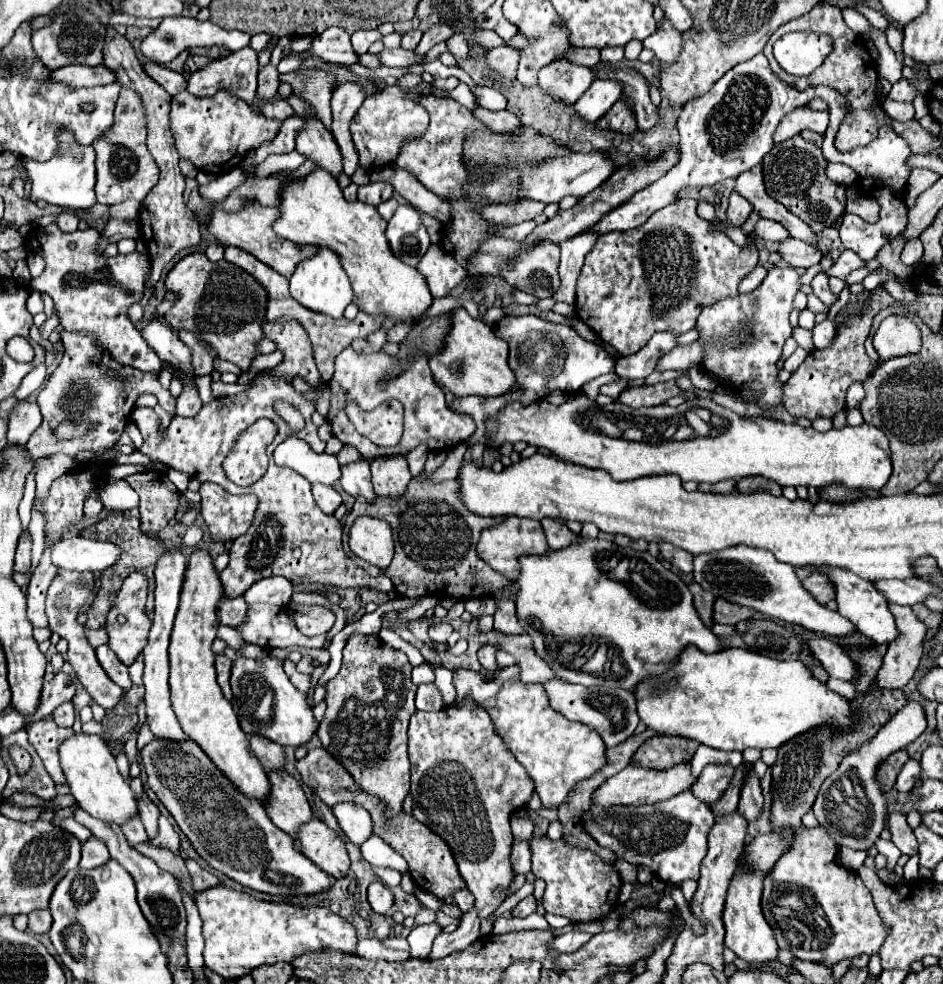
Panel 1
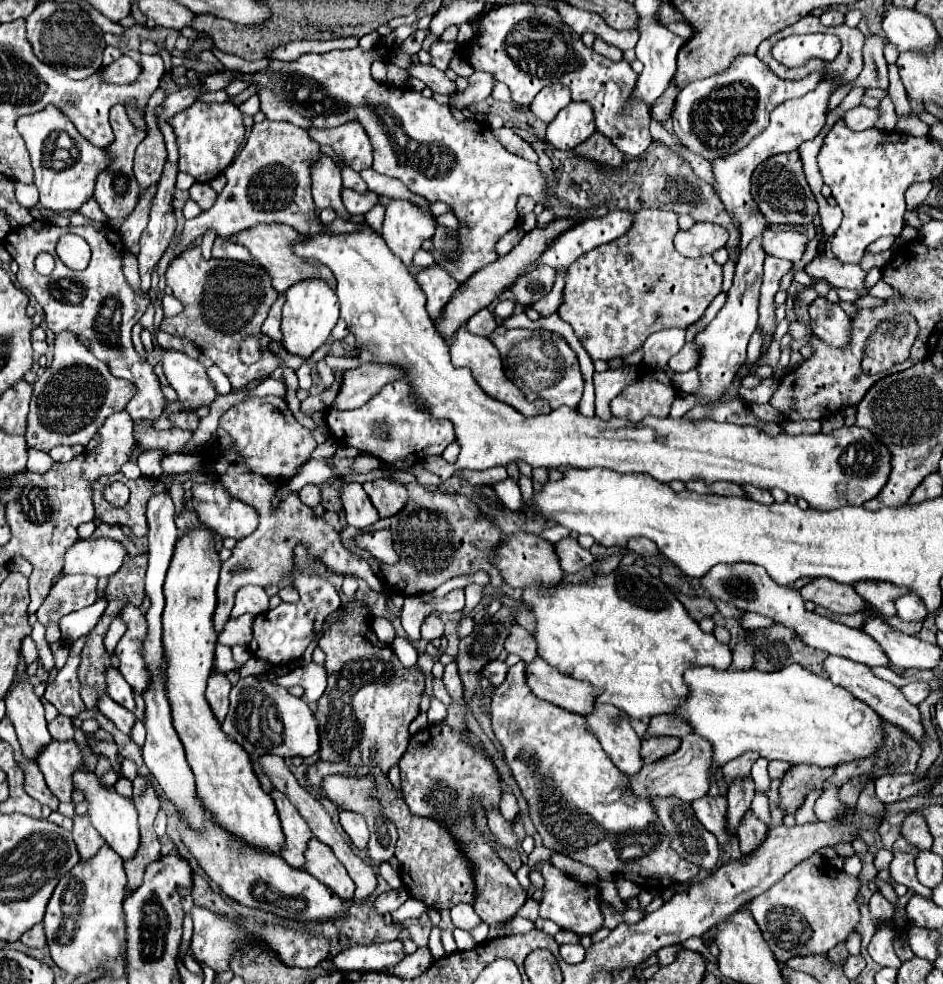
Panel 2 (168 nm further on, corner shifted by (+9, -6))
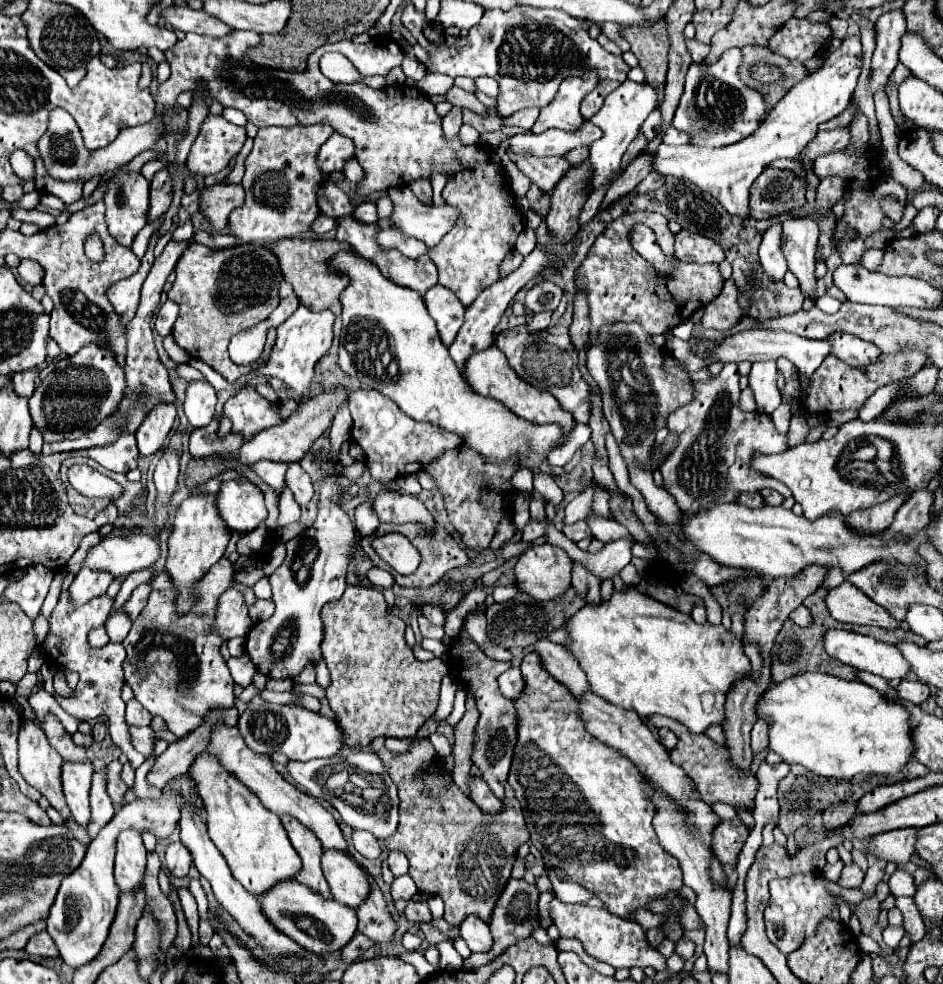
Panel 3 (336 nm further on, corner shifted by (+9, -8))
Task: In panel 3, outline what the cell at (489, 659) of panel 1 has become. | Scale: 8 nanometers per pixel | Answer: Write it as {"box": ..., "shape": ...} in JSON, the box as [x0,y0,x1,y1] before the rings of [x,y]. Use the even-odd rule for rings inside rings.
{"box":[498,667,524,699],"shape":[[[510,667],[508,671],[504,671],[498,677],[498,683],[500,683],[502,695],[508,697],[508,699],[514,699],[522,691],[522,687],[524,687],[524,681],[522,681],[522,675],[520,675],[518,667]]]}

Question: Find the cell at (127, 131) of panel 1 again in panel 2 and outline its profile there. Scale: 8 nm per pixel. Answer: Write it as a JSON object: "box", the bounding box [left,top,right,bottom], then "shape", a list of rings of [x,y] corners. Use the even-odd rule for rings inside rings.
{"box":[94,105,146,225],"shape":[[[114,105],[112,107],[110,123],[112,123],[112,129],[114,129],[114,135],[116,135],[114,143],[108,147],[110,155],[112,155],[112,165],[98,175],[94,197],[96,197],[98,205],[100,205],[100,209],[106,213],[106,217],[110,221],[118,221],[118,225],[122,225],[126,221],[126,217],[134,211],[134,207],[138,203],[138,197],[140,197],[140,185],[138,185],[138,181],[134,177],[134,171],[132,171],[132,159],[134,159],[134,151],[136,151],[138,143],[144,141],[146,131],[140,131],[130,121],[124,105]]]}

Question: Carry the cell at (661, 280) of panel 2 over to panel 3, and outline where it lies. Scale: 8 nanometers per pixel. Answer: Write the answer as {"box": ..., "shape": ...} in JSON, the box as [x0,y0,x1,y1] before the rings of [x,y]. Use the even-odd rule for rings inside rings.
{"box":[576,213,724,339],"shape":[[[630,213],[618,217],[606,227],[604,233],[598,235],[576,273],[576,291],[586,291],[586,301],[590,307],[590,339],[594,339],[598,327],[606,323],[638,323],[648,335],[668,333],[676,325],[690,319],[700,307],[712,303],[722,291],[722,285],[724,277],[720,275],[716,263],[696,265],[682,263],[674,257],[674,233],[668,227],[668,219],[660,213]],[[638,223],[648,225],[656,233],[658,245],[674,265],[674,271],[670,275],[654,271],[652,263],[646,263],[630,247],[630,231]],[[650,271],[654,271],[654,277],[650,275]]]}

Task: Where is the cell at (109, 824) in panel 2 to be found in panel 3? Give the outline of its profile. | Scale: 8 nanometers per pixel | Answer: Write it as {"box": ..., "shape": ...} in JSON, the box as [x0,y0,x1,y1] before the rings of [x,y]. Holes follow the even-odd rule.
{"box":[114,829,146,891],"shape":[[[124,829],[116,841],[114,877],[122,891],[134,891],[142,883],[146,869],[146,847],[136,829]]]}

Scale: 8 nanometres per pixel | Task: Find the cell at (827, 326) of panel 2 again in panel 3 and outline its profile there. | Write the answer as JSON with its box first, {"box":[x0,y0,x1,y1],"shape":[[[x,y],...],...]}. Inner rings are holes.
{"box":[826,331,880,367],"shape":[[[836,331],[834,335],[828,335],[826,341],[832,347],[832,355],[836,355],[838,359],[842,359],[852,367],[874,363],[880,355],[878,347],[858,339],[856,335],[846,335],[844,331]]]}

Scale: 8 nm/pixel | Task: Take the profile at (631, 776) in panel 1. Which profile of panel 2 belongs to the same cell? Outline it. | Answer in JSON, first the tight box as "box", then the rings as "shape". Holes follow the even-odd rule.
{"box":[630,735,714,801],"shape":[[[686,735],[676,753],[666,755],[660,761],[654,761],[650,765],[644,765],[642,773],[638,773],[638,777],[630,777],[630,787],[640,797],[650,797],[650,793],[658,793],[662,797],[678,797],[682,801],[696,801],[696,799],[708,795],[708,791],[710,791],[710,769],[712,769],[712,761],[714,761],[712,753],[714,751],[712,751],[710,741],[706,741],[700,735]]]}

